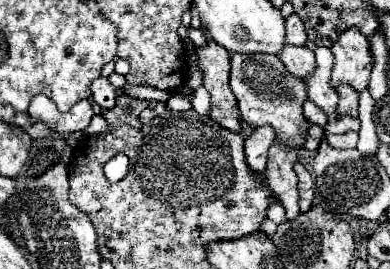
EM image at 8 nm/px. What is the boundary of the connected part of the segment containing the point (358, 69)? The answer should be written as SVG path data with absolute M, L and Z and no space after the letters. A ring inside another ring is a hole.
M348 28L330 48L334 54L330 84L350 84L354 90L364 90L370 80L372 56L368 50L368 38L358 28Z

